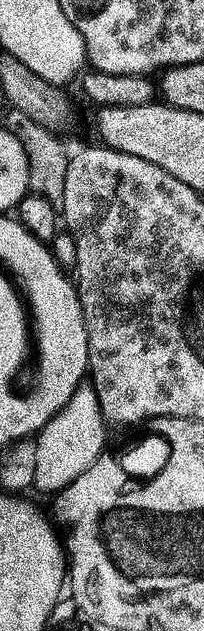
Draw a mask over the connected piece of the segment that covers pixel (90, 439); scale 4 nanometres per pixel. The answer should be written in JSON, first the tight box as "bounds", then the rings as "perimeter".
{"bounds":[35,386,109,494],"perimeter":[[[81,386],[70,398],[68,405],[44,427],[35,441],[38,454],[38,474],[35,491],[59,494],[70,487],[94,462],[105,455],[108,444],[109,425],[102,414],[95,387]]]}

